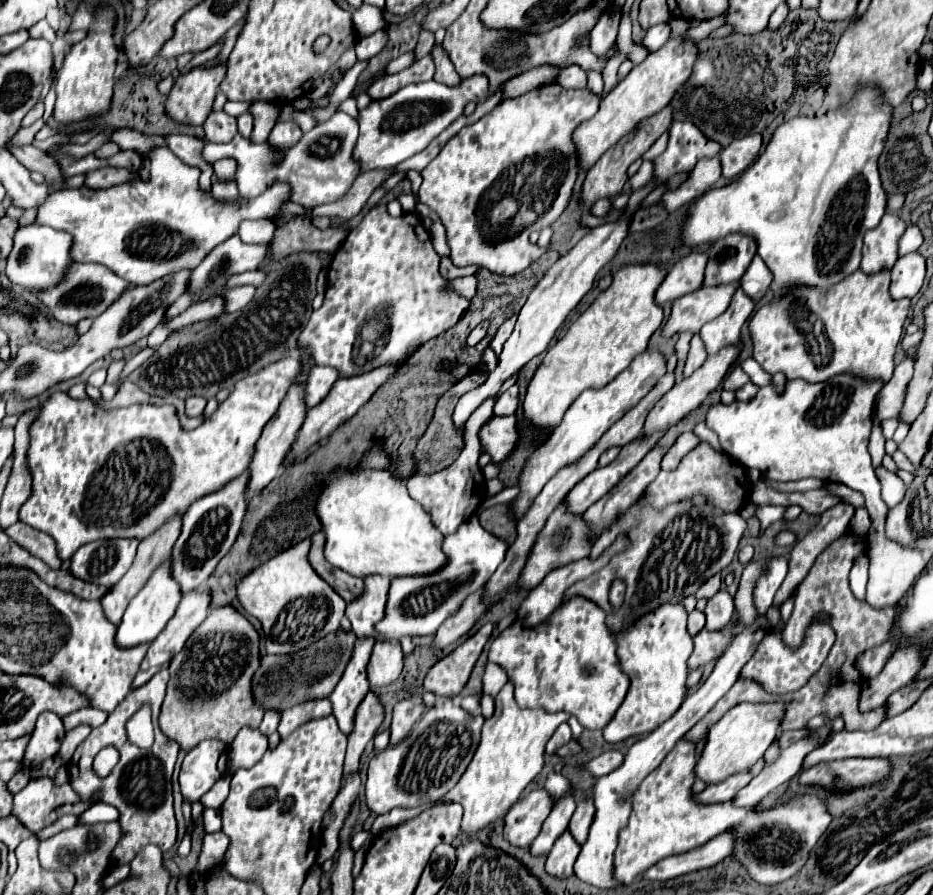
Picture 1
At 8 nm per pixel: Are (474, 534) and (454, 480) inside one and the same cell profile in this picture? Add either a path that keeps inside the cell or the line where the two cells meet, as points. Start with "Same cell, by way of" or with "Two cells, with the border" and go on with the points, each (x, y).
Two cells, with the border (445, 538), (447, 536), (453, 535), (462, 526), (462, 523), (465, 523), (468, 519), (471, 519), (475, 514), (478, 514)

